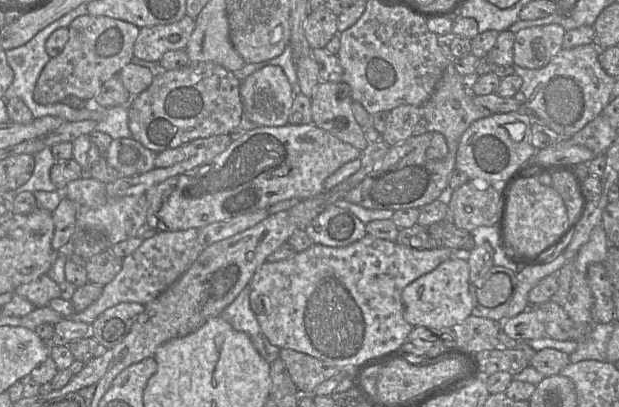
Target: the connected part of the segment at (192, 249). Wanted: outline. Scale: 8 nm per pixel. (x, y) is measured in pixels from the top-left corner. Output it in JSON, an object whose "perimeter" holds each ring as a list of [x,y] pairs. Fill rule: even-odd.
{"perimeter":[[[198,229],[159,231],[144,240],[133,253],[123,258],[120,272],[111,282],[103,286],[103,292],[99,299],[84,311],[64,317],[49,306],[35,308],[31,313],[21,318],[21,326],[34,331],[40,324],[55,325],[64,318],[92,324],[105,310],[119,303],[135,302],[146,305],[172,286],[195,262],[203,249],[198,242]]]}

